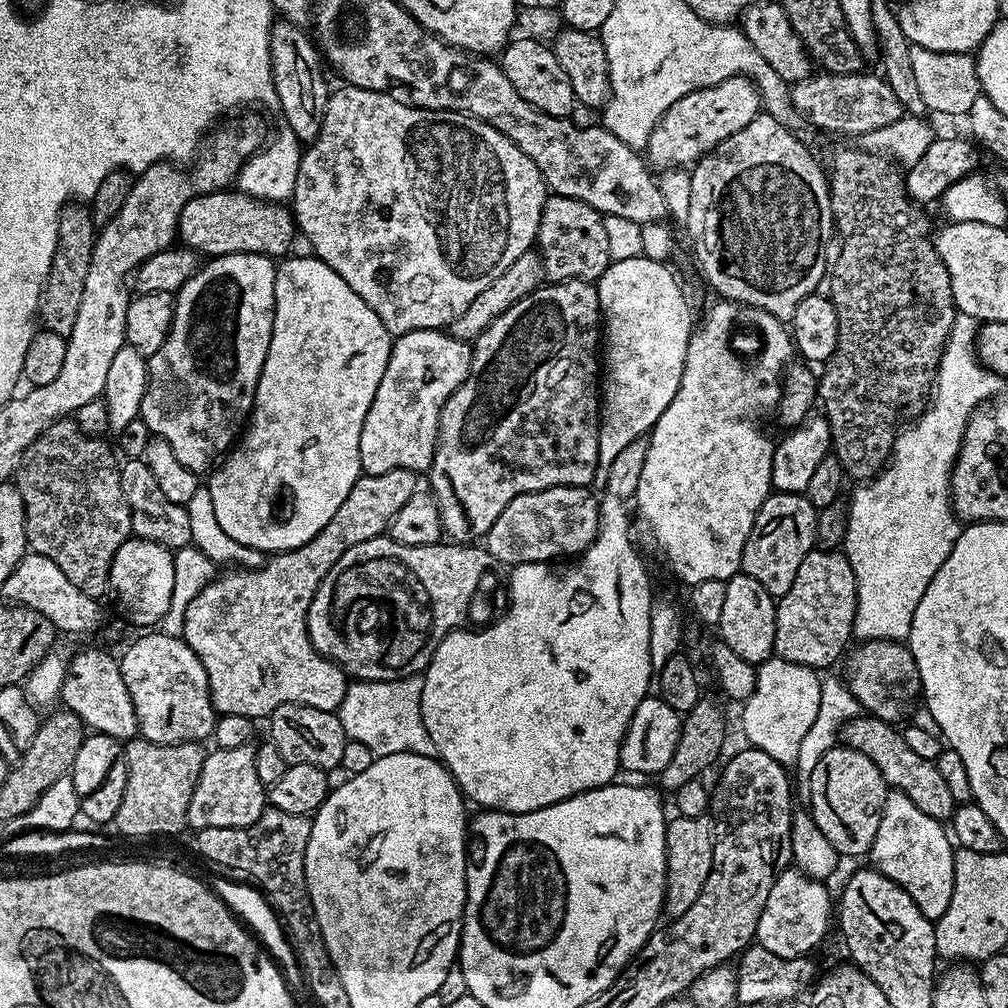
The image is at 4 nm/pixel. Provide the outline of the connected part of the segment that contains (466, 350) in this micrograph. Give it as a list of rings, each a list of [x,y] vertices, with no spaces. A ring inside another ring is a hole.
[[[423,328],[395,337],[392,341],[392,353],[386,362],[386,374],[382,374],[382,382],[378,382],[378,390],[374,394],[374,402],[370,402],[370,410],[366,410],[366,422],[362,422],[361,473],[373,476],[399,468],[417,474],[427,473],[434,458],[442,406],[446,406],[450,394],[454,394],[454,390],[458,390],[462,382],[466,382],[471,365],[472,344],[439,328]]]

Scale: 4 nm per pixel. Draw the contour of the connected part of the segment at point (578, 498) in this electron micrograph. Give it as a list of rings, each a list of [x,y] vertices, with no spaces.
[[[554,486],[550,490],[538,490],[530,494],[518,494],[502,514],[490,526],[486,537],[488,553],[493,561],[515,566],[517,564],[542,564],[556,562],[559,556],[575,558],[581,552],[585,552],[596,541],[596,535],[600,529],[600,502],[597,493],[592,493],[591,487],[585,486]]]

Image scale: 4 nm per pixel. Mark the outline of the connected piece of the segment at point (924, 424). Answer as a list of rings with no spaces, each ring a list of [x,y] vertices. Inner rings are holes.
[[[957,315],[940,364],[936,367],[930,403],[909,428],[901,427],[897,431],[887,464],[871,480],[857,487],[860,489],[853,494],[848,504],[848,529],[842,551],[848,557],[856,579],[856,613],[852,630],[857,641],[907,641],[910,626],[914,622],[914,610],[918,610],[918,602],[922,602],[926,586],[930,586],[934,574],[938,574],[942,562],[946,562],[950,550],[954,550],[954,542],[962,531],[961,521],[956,519],[952,511],[952,467],[956,464],[956,456],[960,452],[960,443],[972,411],[1002,391],[1000,377],[995,376],[976,358],[977,331],[978,321],[975,316]]]

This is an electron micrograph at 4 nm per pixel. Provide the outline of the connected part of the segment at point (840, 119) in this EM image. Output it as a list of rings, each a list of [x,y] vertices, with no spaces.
[[[865,70],[833,74],[821,71],[805,80],[797,80],[790,88],[790,103],[800,111],[800,115],[809,125],[859,138],[870,131],[889,126],[905,115],[905,108],[884,76],[871,76],[870,72]]]

